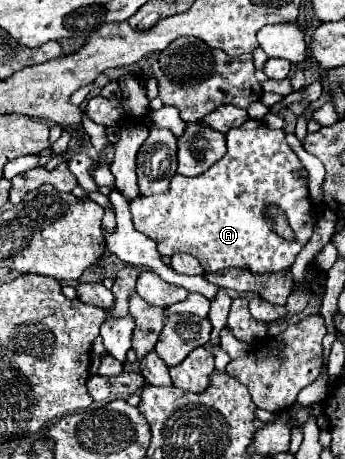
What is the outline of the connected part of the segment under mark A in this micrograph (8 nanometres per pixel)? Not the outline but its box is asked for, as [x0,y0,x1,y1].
[130,120,316,274]

